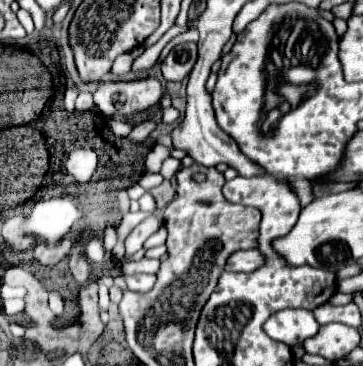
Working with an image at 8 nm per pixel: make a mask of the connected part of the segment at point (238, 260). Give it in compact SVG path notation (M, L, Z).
M239 250L231 254L227 270L231 272L253 272L265 264L265 256L257 250Z

